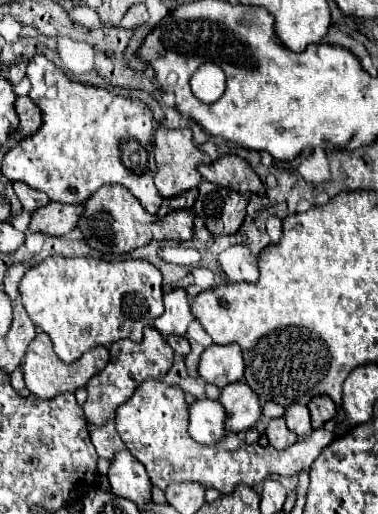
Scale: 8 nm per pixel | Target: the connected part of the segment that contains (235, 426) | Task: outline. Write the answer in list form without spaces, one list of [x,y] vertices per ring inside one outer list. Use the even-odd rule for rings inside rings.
[[[235,382],[225,386],[221,390],[219,402],[223,404],[227,414],[225,418],[227,432],[235,432],[235,434],[247,432],[261,418],[259,398],[245,382]]]

